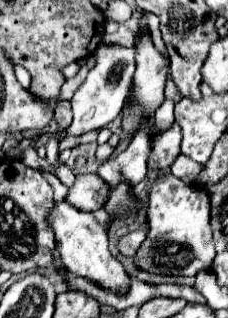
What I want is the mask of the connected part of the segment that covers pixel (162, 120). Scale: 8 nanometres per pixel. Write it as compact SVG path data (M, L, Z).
M165 99L159 105L159 109L155 111L155 125L159 129L167 129L173 121L175 121L175 117L173 117L173 103L169 103L169 99Z

